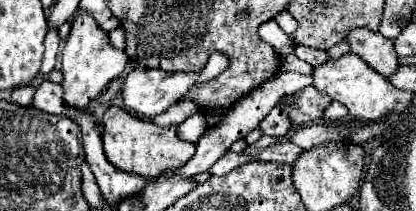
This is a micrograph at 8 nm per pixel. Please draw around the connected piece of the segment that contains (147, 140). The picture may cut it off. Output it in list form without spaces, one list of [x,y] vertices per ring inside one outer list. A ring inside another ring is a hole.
[[[111,106],[105,116],[105,134],[103,134],[103,148],[109,162],[125,172],[135,172],[147,178],[159,176],[167,168],[181,166],[195,154],[195,144],[177,138],[177,126],[159,126],[155,122],[147,122],[141,118],[131,116],[127,110],[119,106]]]

